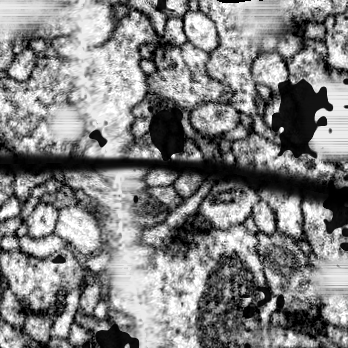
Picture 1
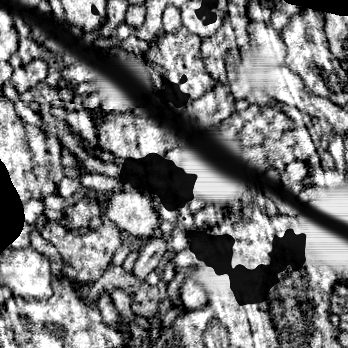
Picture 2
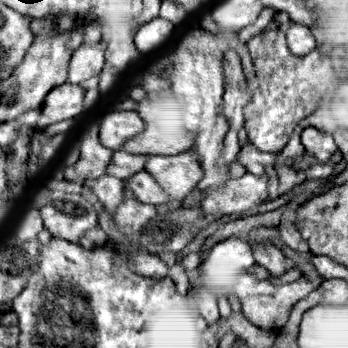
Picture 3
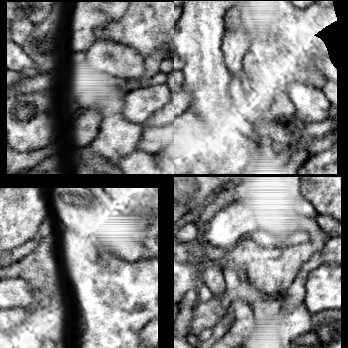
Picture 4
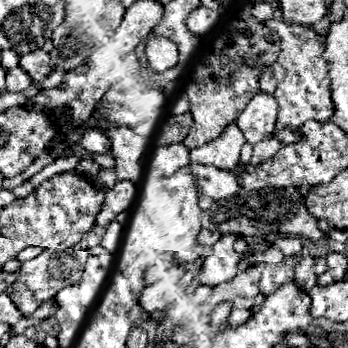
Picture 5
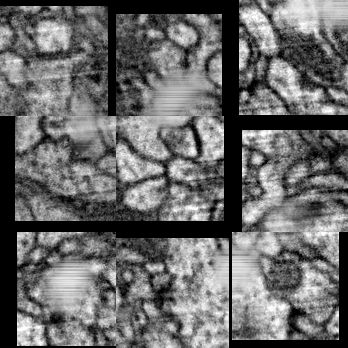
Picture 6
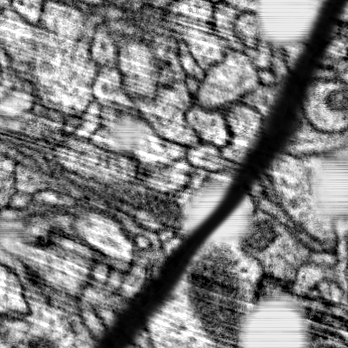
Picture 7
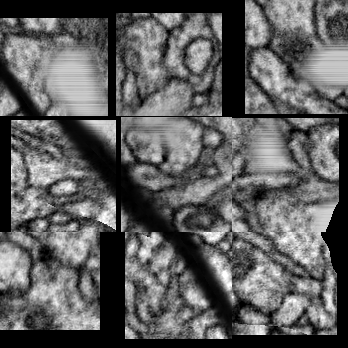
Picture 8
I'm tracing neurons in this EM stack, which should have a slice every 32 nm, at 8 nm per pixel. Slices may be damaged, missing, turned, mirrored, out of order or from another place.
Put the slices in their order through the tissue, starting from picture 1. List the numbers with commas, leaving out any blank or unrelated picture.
1, 4, 3, 2, 7, 8, 6, 5

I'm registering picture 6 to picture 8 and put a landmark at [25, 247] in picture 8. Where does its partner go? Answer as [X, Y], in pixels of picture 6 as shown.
[36, 315]

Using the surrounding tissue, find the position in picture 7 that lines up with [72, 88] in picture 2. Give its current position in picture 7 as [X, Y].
[59, 121]

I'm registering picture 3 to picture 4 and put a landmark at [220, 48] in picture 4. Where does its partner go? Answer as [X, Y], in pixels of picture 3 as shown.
[222, 96]

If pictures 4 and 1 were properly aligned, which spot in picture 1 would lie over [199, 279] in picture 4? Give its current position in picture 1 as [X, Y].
[107, 294]

